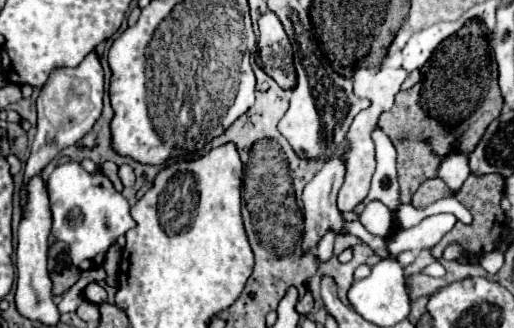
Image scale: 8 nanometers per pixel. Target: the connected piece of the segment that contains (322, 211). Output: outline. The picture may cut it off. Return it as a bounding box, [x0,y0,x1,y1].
[302,153,386,257]

